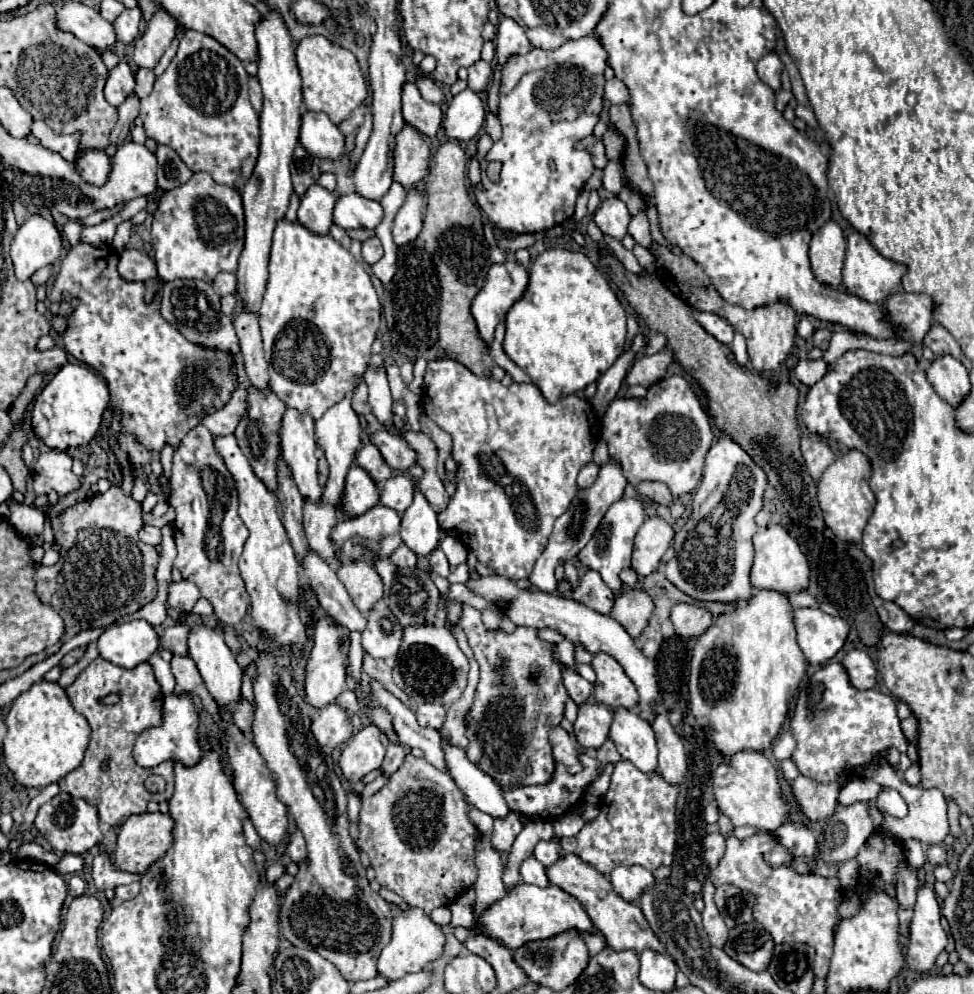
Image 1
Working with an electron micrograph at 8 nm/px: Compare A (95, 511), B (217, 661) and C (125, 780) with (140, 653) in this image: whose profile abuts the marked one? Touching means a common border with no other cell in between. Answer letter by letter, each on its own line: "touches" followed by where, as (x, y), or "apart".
A: touches (113, 623)
B: apart
C: touches (119, 665)

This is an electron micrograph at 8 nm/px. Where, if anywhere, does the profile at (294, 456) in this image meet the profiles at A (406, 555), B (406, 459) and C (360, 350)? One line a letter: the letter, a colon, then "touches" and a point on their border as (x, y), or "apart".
A: apart
B: apart
C: touches (301, 411)

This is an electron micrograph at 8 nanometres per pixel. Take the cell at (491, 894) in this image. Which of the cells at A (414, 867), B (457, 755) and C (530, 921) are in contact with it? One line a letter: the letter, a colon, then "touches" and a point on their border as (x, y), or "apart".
A: touches (475, 843)
B: touches (482, 811)
C: touches (491, 903)

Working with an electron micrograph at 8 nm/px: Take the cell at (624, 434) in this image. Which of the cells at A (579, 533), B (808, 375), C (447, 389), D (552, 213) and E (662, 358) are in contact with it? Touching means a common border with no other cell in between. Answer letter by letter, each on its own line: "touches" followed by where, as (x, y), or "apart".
A: touches (620, 469)
B: apart
C: touches (600, 428)
D: apart
E: touches (655, 381)

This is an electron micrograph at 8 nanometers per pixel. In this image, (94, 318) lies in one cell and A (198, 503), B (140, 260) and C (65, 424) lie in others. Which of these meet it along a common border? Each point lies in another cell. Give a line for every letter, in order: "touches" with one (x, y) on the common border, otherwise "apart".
A: touches (186, 434)
B: touches (121, 275)
C: touches (101, 376)

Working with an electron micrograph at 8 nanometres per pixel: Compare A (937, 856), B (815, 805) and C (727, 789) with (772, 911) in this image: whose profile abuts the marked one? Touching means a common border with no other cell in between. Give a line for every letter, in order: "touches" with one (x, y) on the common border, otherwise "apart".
A: apart
B: apart
C: touches (766, 831)

